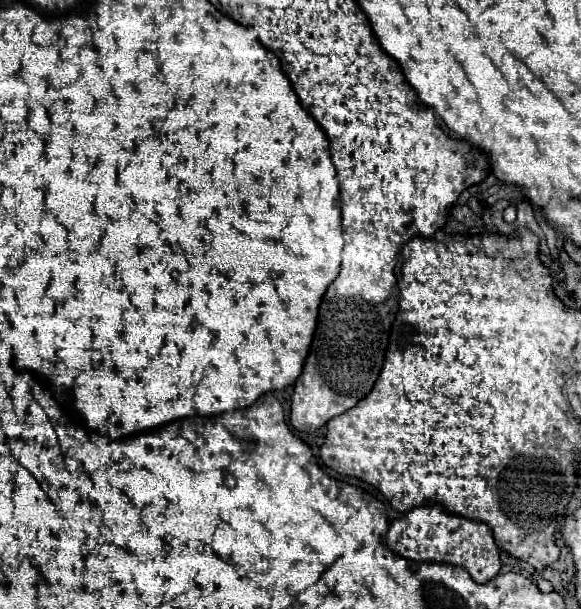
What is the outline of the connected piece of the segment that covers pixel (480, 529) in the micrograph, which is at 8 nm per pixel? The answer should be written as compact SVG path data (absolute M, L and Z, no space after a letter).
M440 504L418 506L410 512L400 514L390 524L390 530L386 534L386 544L394 554L404 556L406 560L446 562L446 564L462 566L470 572L474 580L478 580L478 584L488 582L502 568L500 548L494 542L492 528L484 522L446 512L446 508L442 508Z

